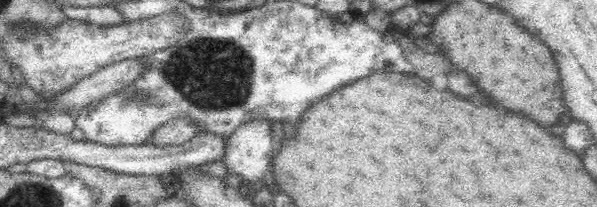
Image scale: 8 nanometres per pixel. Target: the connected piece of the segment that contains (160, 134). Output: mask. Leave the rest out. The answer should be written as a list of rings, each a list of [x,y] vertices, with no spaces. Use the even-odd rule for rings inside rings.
[[[190,116],[184,118],[170,118],[168,124],[160,126],[158,130],[154,130],[150,136],[154,138],[156,146],[166,148],[166,146],[182,146],[188,140],[200,136],[204,132],[204,126],[200,126],[198,120],[192,120]]]

